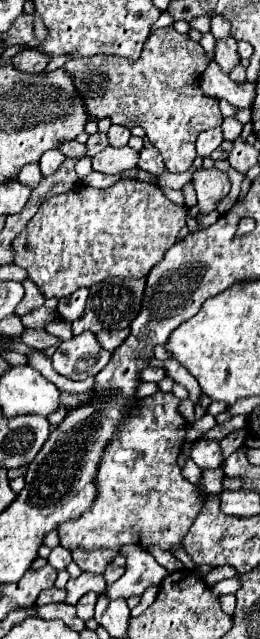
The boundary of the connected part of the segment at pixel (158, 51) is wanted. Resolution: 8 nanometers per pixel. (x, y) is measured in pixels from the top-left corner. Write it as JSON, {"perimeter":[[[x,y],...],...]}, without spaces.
{"perimeter":[[[174,26],[156,30],[144,44],[142,56],[136,62],[120,56],[96,54],[76,58],[64,64],[66,72],[76,76],[80,96],[88,102],[92,118],[108,116],[112,124],[142,126],[148,140],[160,150],[164,166],[170,172],[186,172],[194,158],[194,142],[202,130],[222,124],[222,114],[216,98],[208,98],[200,90],[200,74],[208,66],[208,58],[198,42],[188,34],[180,34]]]}

